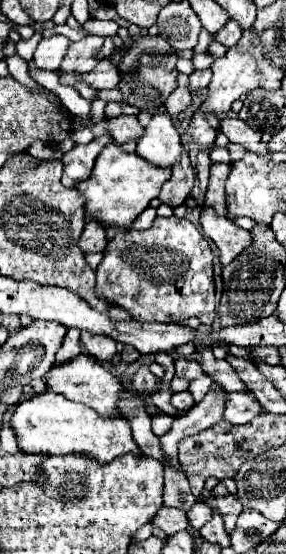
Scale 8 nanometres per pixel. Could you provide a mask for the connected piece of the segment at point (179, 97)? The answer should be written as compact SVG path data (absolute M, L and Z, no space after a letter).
M179 74L179 88L167 98L165 102L165 110L167 114L171 116L173 120L173 126L179 130L181 128L181 122L179 122L179 114L193 104L193 92L189 90L189 78L185 74Z

